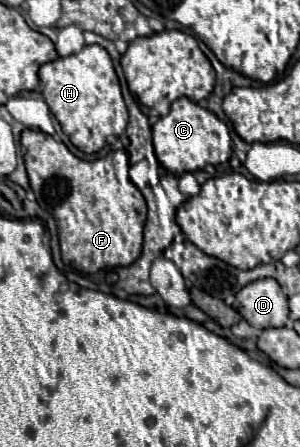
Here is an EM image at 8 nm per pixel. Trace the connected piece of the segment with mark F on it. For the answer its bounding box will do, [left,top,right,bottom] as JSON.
[22,129,146,273]

